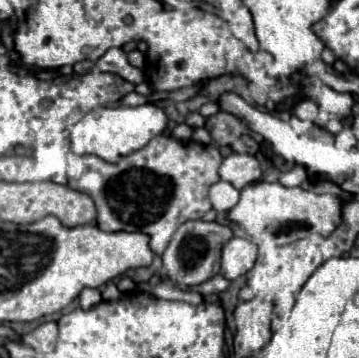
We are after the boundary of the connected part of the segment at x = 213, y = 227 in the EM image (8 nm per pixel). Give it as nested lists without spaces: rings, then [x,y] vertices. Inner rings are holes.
[[[188,221],[178,227],[176,235],[170,239],[166,251],[162,253],[162,263],[170,279],[182,281],[188,277],[186,285],[188,289],[212,279],[214,275],[220,273],[220,253],[222,253],[222,243],[230,241],[234,237],[232,229],[226,225],[220,225],[216,221]]]

